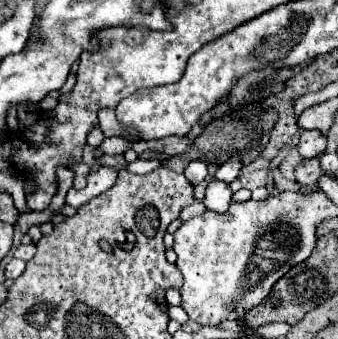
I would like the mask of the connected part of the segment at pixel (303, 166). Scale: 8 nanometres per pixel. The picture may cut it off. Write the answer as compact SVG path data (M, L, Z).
M312 157L312 159L302 159L300 165L294 169L296 173L296 181L300 185L316 185L316 181L322 175L320 169L320 157Z

